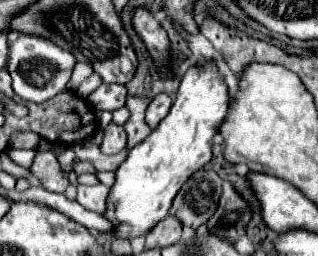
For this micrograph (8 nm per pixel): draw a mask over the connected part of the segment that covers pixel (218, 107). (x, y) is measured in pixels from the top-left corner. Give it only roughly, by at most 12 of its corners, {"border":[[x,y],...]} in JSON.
{"border":[[216,60],[116,170],[104,218],[144,236],[212,158],[228,116]]}

